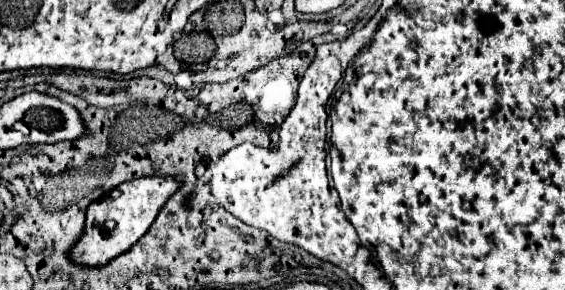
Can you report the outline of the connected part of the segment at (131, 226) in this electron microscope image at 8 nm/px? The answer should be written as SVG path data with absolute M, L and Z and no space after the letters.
M142 177L126 181L112 193L94 201L86 209L86 225L82 237L68 253L70 261L82 267L102 267L108 265L114 257L130 251L130 247L150 229L158 211L176 189L178 181L174 181L172 177Z

